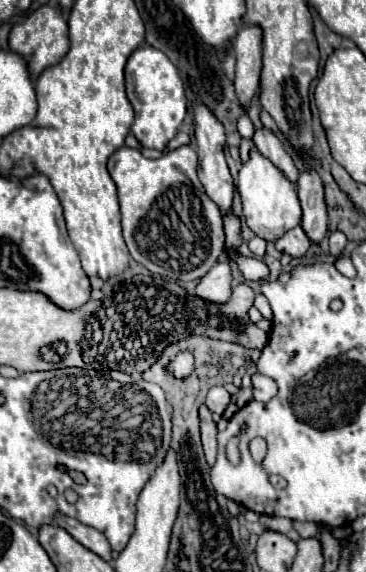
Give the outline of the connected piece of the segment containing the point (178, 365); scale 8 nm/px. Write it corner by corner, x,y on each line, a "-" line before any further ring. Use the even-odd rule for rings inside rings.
177,352
175,358
167,364
167,374
171,374
177,380
185,380
187,376
191,376
195,368
195,358
191,352

